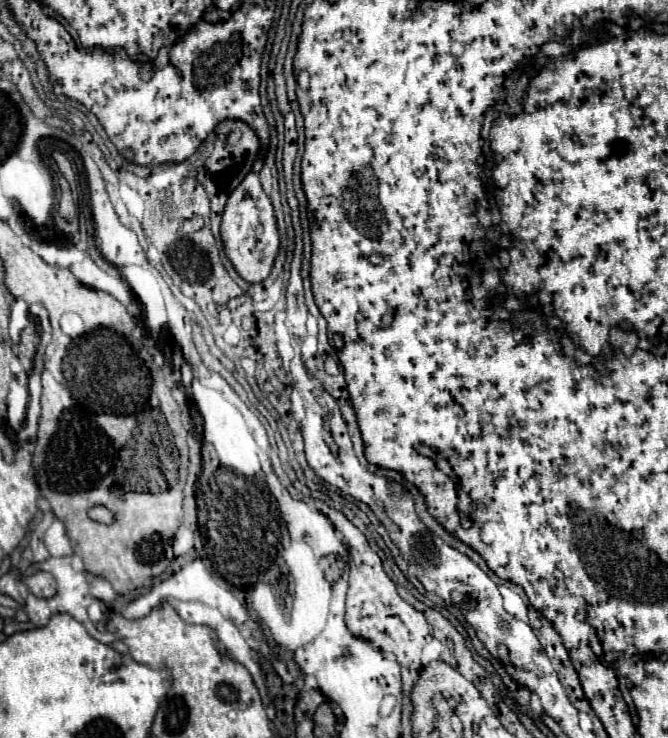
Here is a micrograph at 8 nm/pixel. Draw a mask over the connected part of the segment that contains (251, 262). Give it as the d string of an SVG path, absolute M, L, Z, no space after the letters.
M251 171L241 181L241 185L229 195L229 201L223 211L223 221L221 221L221 239L223 239L223 247L225 247L227 257L231 259L237 273L245 281L259 283L271 273L271 267L273 267L275 257L279 253L281 237L279 237L277 219L275 219L271 199L261 189L257 171Z

